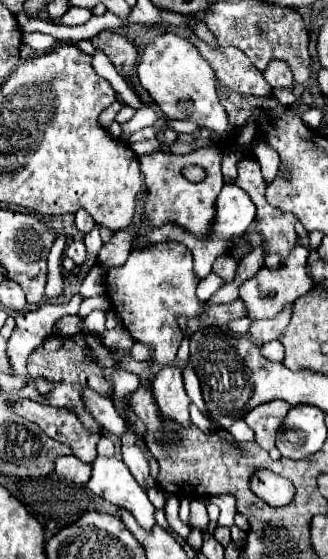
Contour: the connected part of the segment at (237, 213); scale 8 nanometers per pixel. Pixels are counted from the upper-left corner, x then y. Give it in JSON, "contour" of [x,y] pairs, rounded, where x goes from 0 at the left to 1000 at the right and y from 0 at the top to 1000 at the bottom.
{"contour":[[[683,327],[677,342],[665,345],[665,356],[659,356],[659,385],[652,385],[652,395],[646,395],[646,406],[640,406],[640,420],[634,424],[598,424],[598,420],[585,420],[579,413],[555,410],[537,399],[530,403],[506,399],[506,403],[488,403],[488,406],[476,406],[476,410],[448,417],[427,431],[427,438],[430,442],[445,442],[473,435],[500,435],[500,431],[561,435],[585,449],[585,456],[591,456],[591,485],[598,485],[598,492],[610,499],[622,499],[646,485],[652,463],[665,456],[701,453],[713,445],[713,431],[744,420],[744,413],[774,395],[774,388],[780,388],[780,367],[768,363],[768,356],[732,335],[720,335],[713,327]]]}

